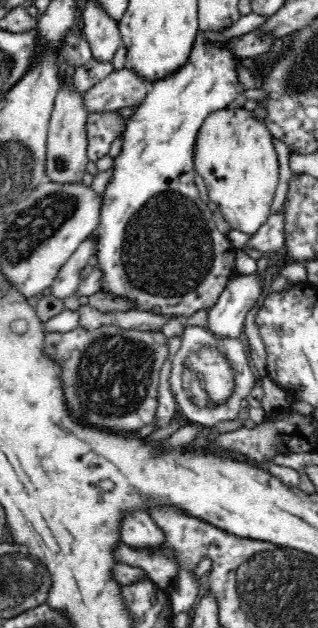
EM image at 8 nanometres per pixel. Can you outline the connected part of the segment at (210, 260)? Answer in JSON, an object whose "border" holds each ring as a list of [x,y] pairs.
{"border":[[[202,37],[194,43],[188,62],[183,65],[183,67],[180,67],[180,70],[177,70],[172,76],[164,80],[149,85],[150,90],[148,94],[138,105],[138,109],[131,116],[131,119],[129,119],[127,127],[115,112],[92,113],[88,115],[86,135],[88,140],[88,159],[91,162],[97,162],[105,155],[108,155],[113,141],[124,131],[124,128],[126,128],[123,136],[121,154],[114,157],[113,175],[111,175],[111,180],[102,196],[101,211],[99,211],[99,225],[97,225],[97,229],[95,229],[94,237],[97,238],[95,249],[97,260],[99,261],[96,267],[101,270],[100,291],[109,294],[109,296],[127,300],[127,302],[131,304],[131,310],[135,309],[159,315],[172,314],[181,317],[192,315],[195,311],[199,311],[199,309],[208,310],[217,303],[221,292],[225,289],[231,275],[236,269],[237,249],[231,245],[227,235],[217,229],[213,212],[209,210],[205,201],[201,199],[200,193],[195,185],[195,147],[197,147],[197,135],[199,135],[199,131],[201,131],[201,127],[203,127],[207,116],[211,115],[214,111],[227,108],[234,101],[238,101],[244,92],[243,85],[237,81],[237,76],[235,76],[235,65],[239,65],[239,63],[245,65],[248,69],[253,69],[253,71],[258,69],[257,63],[253,61],[253,58],[239,58],[239,56],[235,56],[231,50],[227,50],[227,46],[211,44],[209,39]]]}

